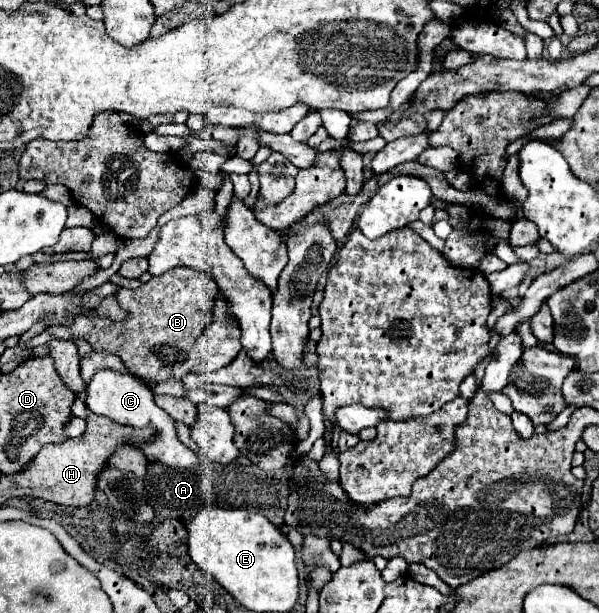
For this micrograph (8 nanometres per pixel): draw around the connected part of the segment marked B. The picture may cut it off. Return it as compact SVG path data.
M173 268L151 278L135 290L121 288L115 296L121 308L129 310L125 322L107 318L77 318L73 326L50 326L27 343L27 347L46 344L50 339L87 340L95 350L117 354L125 368L145 382L165 382L169 378L181 380L197 364L197 340L213 320L213 302L219 294L217 282L191 276L191 268Z

